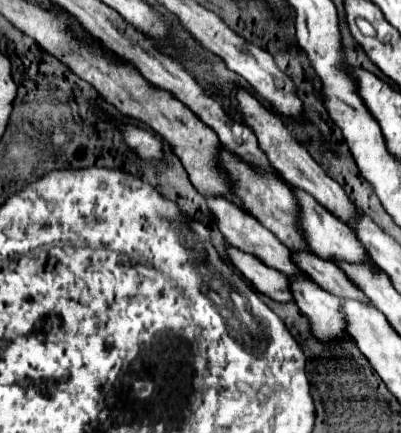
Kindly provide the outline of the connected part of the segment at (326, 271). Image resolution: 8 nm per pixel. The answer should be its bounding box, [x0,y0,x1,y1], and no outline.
[292,253,370,303]

